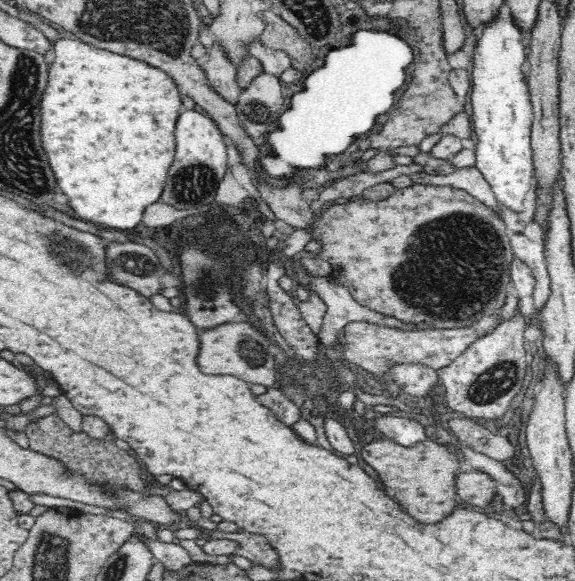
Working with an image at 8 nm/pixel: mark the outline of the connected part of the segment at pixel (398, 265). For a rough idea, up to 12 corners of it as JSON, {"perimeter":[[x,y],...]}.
{"perimeter":[[412,184],[313,215],[261,190],[328,278],[407,322],[462,328],[505,305],[506,224]]}

